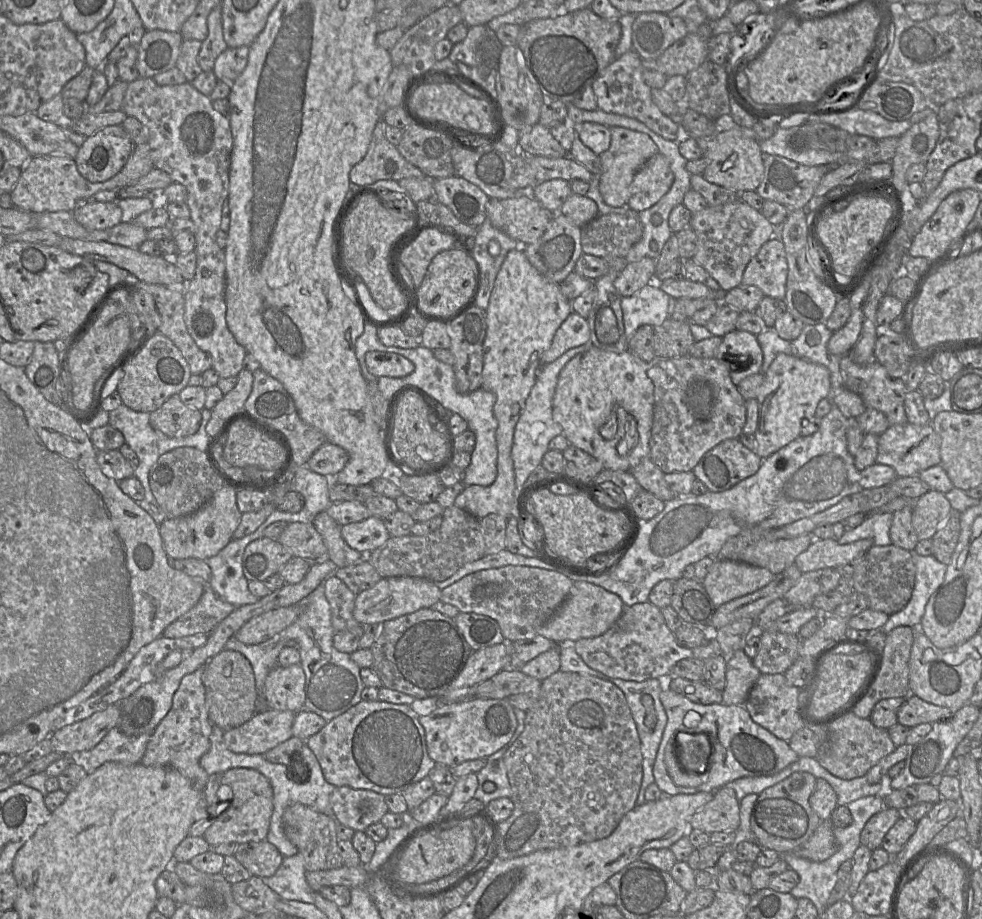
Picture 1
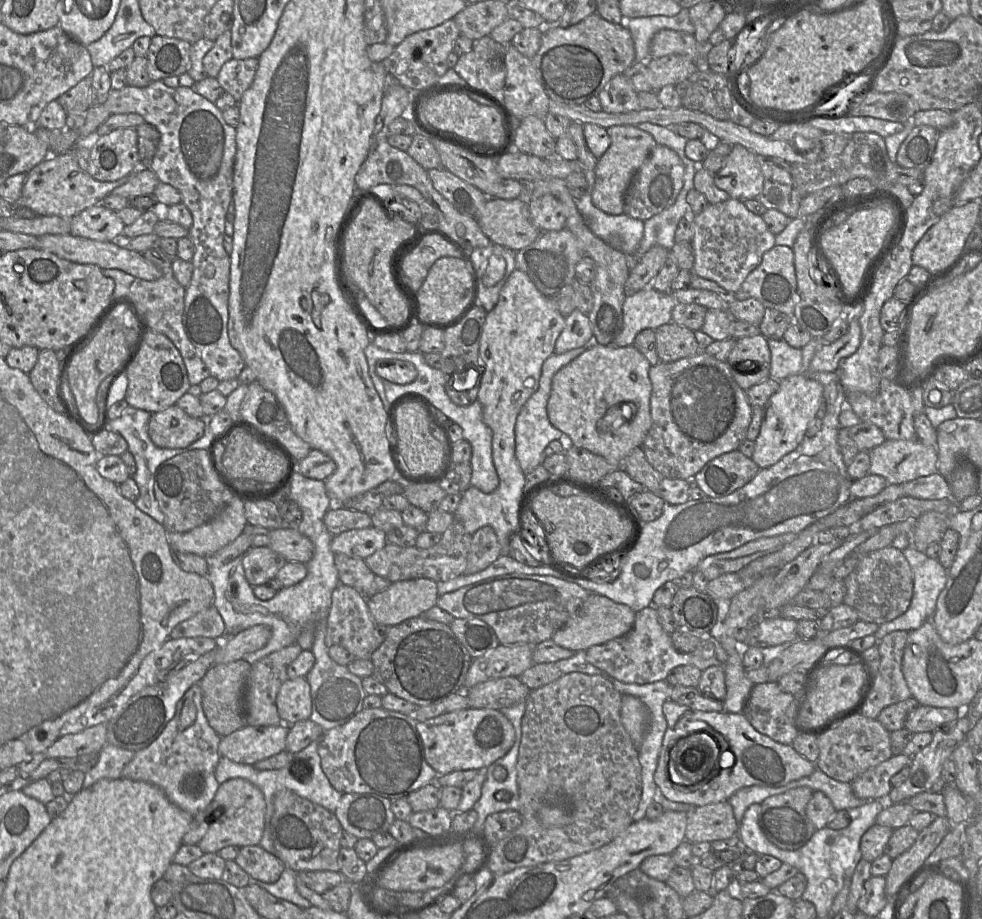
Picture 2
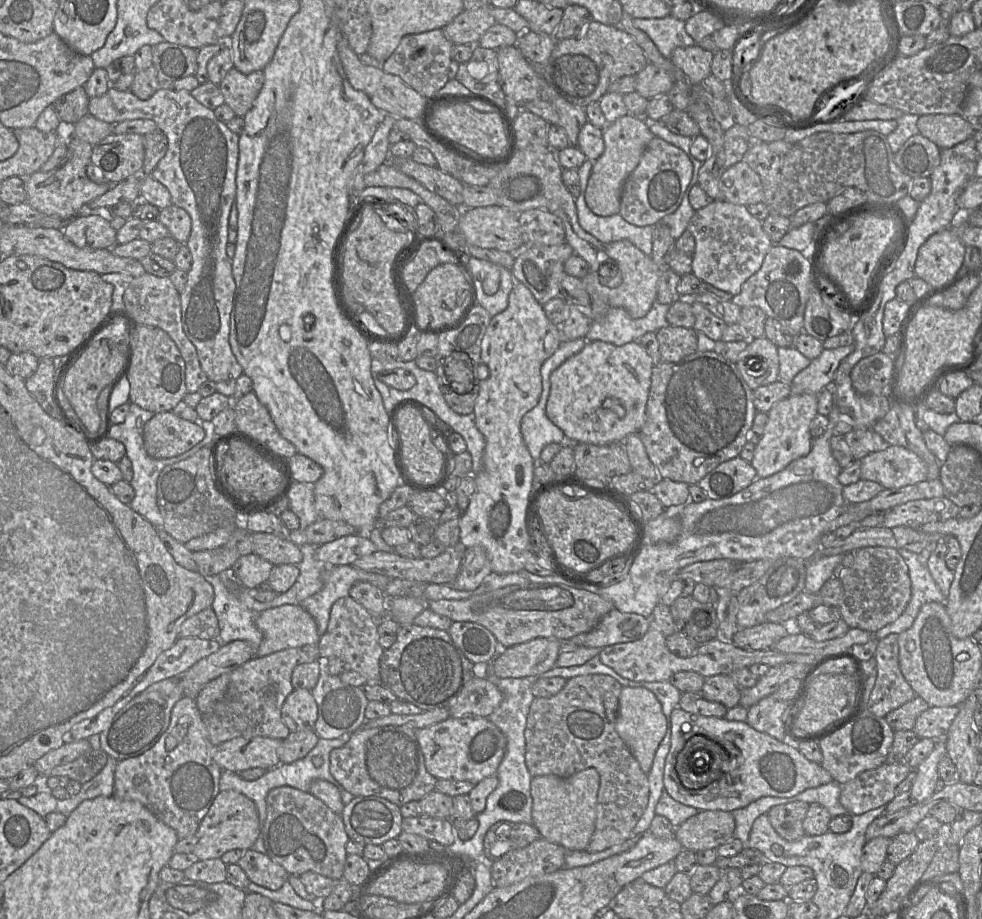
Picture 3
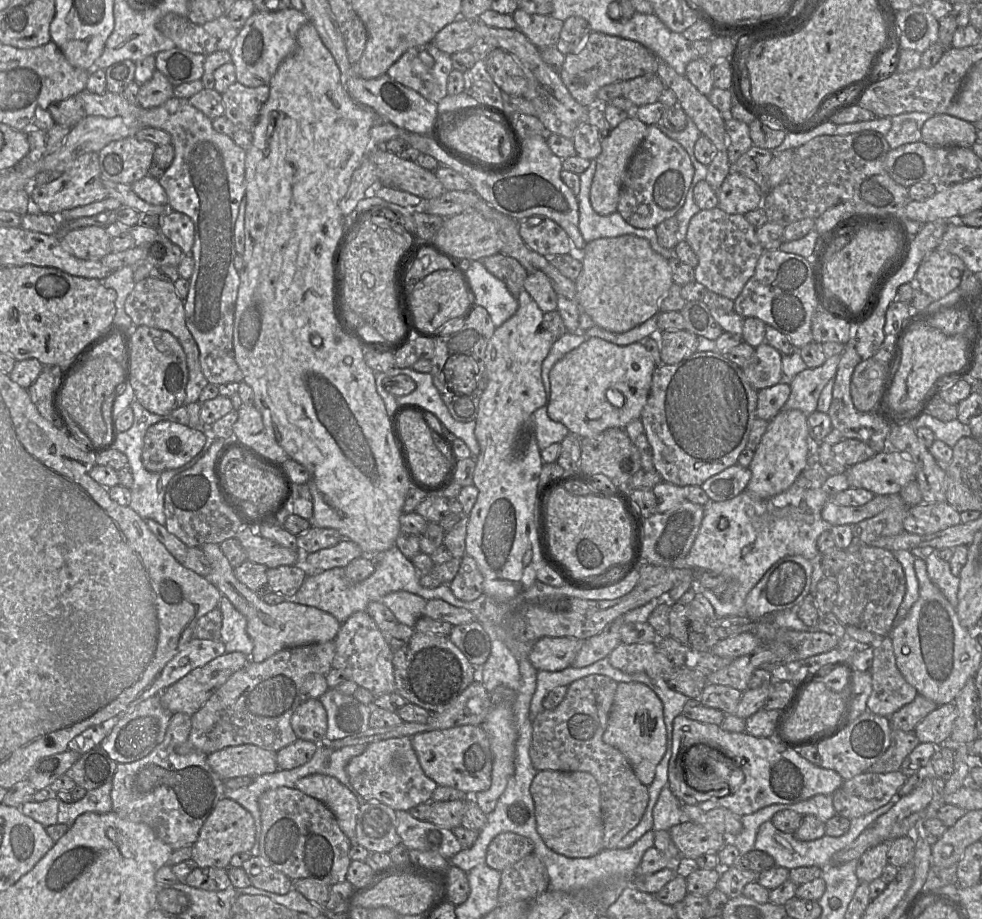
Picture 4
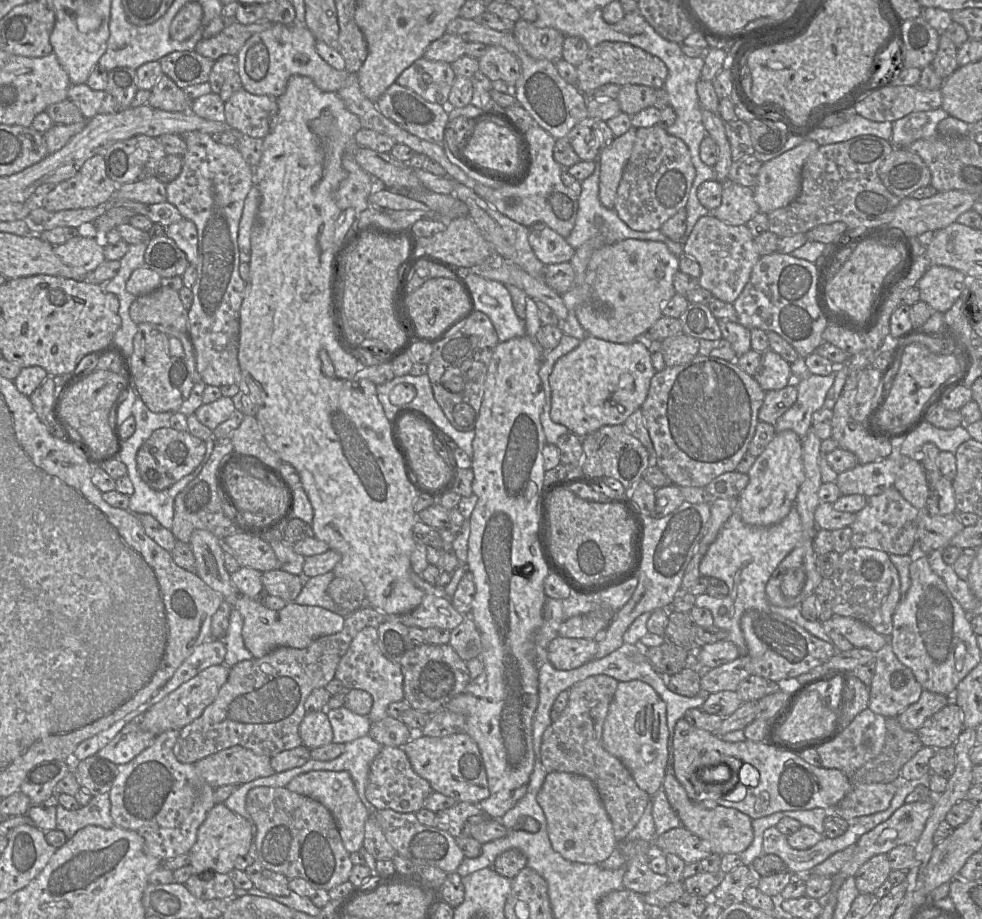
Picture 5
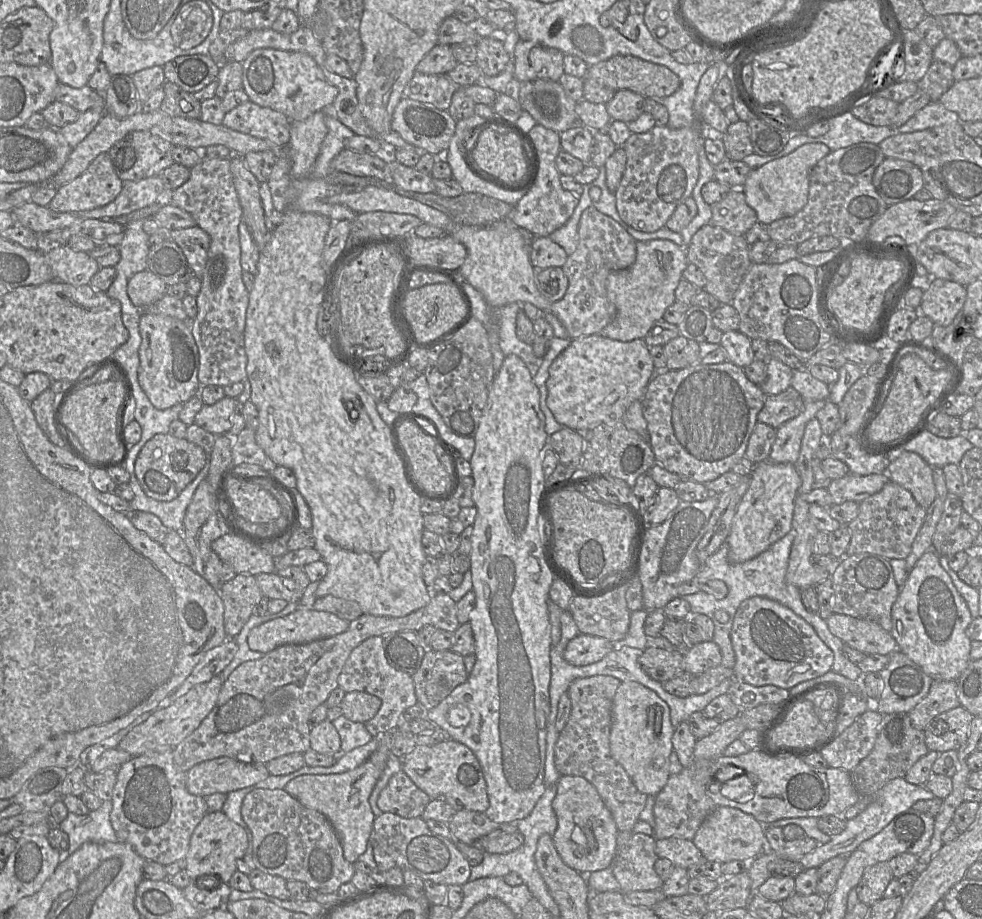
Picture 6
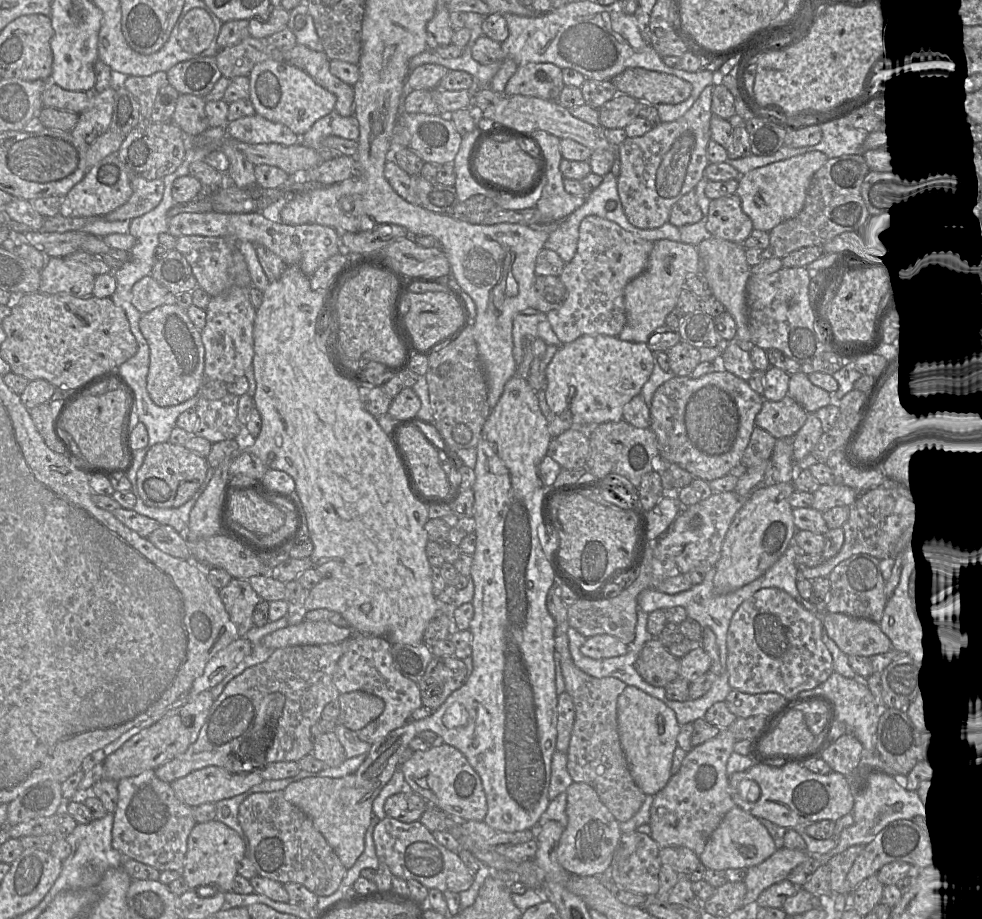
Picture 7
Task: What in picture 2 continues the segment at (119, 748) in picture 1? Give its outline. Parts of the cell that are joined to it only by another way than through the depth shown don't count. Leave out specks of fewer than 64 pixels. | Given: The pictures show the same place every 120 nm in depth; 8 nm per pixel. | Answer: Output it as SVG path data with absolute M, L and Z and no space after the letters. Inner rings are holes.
M105 744L99 752L97 764L87 773L83 788L88 788L101 779L122 778L124 767L133 759L135 752L119 748L112 744Z

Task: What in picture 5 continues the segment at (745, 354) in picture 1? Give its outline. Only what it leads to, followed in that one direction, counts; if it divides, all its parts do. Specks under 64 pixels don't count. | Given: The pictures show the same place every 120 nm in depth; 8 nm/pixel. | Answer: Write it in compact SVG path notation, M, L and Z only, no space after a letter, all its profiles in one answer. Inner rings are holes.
M769 349L762 355L761 364L754 378L765 392L780 390L793 380L791 364Z

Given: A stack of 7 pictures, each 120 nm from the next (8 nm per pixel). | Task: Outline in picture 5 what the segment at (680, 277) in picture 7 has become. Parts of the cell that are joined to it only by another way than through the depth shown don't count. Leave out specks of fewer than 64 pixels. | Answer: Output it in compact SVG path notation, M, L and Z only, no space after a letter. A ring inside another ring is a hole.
M625 239L596 250L585 273L589 301L575 309L580 325L588 335L614 343L630 343L642 339L649 328L663 316L662 306L676 294L673 278L678 271L679 257L659 241Z

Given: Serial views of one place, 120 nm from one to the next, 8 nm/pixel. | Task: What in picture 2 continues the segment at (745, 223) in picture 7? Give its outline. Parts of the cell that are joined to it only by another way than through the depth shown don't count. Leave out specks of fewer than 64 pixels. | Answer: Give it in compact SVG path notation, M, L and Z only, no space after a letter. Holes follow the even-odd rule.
M741 144L733 145L725 164L714 175L714 182L731 198L746 201L758 197L764 187L764 176L756 154Z

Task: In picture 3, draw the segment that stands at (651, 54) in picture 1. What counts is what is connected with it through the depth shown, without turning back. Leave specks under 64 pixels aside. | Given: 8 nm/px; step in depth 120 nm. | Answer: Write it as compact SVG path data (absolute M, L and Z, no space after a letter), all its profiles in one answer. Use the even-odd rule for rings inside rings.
M699 45L676 48L671 61L687 77L691 84L700 84L711 74L713 52L704 50Z

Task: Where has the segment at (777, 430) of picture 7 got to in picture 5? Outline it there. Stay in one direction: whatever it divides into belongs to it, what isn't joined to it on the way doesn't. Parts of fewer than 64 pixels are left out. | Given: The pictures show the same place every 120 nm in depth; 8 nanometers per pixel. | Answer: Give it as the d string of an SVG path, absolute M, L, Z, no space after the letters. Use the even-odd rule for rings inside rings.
M794 377L786 387L766 391L764 402L758 413L759 421L775 425L777 420L794 405L797 396L798 389Z

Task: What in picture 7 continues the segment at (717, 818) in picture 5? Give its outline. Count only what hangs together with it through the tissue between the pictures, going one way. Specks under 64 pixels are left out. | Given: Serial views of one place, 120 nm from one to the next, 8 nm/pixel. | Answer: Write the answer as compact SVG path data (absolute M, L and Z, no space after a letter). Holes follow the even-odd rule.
M735 806L725 814L714 830L699 855L699 860L707 869L723 871L735 868L748 869L766 860L776 850L774 840L762 822L749 812Z

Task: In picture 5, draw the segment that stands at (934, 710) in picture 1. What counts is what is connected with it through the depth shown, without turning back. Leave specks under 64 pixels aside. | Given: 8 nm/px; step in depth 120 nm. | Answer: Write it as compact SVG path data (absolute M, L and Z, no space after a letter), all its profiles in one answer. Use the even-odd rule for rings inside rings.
M950 701L929 717L916 733L924 746L944 748L953 747L963 730L962 709L954 701Z

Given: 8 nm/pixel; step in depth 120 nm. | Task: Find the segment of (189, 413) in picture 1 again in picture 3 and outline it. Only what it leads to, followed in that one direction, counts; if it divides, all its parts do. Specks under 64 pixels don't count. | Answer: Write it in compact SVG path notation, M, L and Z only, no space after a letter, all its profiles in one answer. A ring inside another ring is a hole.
M173 411L155 413L143 430L145 450L156 459L178 456L204 437L205 431L200 425L178 417Z

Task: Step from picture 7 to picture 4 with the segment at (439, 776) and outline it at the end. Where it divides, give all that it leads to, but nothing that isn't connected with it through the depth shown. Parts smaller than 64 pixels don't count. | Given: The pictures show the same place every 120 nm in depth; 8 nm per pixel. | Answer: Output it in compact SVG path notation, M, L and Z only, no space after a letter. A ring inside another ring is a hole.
M480 725L420 732L411 741L421 768L438 786L449 786L470 795L490 788L493 755L489 738Z

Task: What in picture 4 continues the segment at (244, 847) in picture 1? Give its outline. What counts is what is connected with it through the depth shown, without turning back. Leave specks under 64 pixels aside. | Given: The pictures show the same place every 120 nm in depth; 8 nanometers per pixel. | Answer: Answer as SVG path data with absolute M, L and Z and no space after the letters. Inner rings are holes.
M260 856L251 857L242 865L251 884L261 890L284 895L292 889L292 880L273 868Z

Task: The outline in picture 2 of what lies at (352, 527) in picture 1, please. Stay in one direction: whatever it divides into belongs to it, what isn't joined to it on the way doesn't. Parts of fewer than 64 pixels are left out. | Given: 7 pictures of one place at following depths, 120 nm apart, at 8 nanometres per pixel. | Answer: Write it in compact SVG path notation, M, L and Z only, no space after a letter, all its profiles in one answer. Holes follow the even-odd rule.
M373 526L353 529L334 536L331 551L351 558L366 559L387 544L386 533Z

